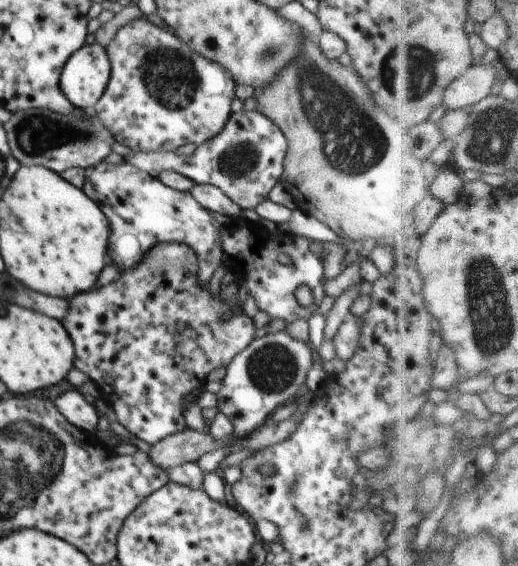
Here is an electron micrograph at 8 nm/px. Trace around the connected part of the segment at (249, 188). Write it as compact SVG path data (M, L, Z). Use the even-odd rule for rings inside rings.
M238 111L231 113L225 127L213 139L202 143L192 155L176 155L174 152L131 152L124 157L127 165L145 173L160 173L173 170L188 177L194 184L207 184L218 187L229 199L232 199L243 211L254 210L256 205L269 198L270 191L280 182L283 175L283 162L287 153L287 140L282 131L267 117L258 111Z

